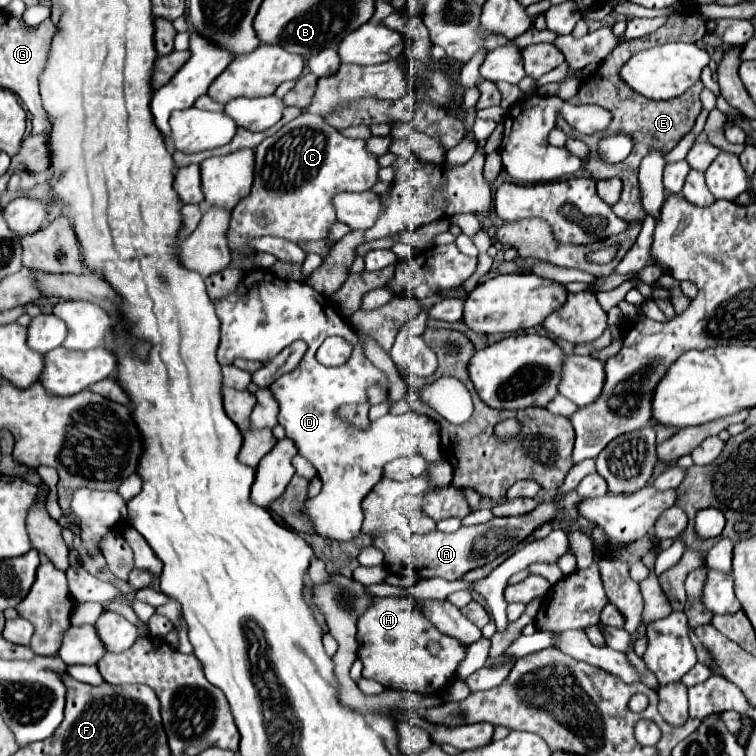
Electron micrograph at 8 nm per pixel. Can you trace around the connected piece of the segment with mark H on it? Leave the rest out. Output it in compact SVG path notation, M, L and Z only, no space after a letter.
M380 597L358 619L358 659L364 663L362 677L374 679L386 689L410 693L442 691L456 677L460 661L466 657L466 645L440 633L418 609L402 597Z

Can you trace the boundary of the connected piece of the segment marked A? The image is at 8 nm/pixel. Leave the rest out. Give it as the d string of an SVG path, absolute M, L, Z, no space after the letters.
M554 499L548 503L540 503L532 513L522 515L522 517L494 517L492 521L476 527L460 527L456 533L442 533L442 531L432 531L426 535L416 535L416 533L386 533L386 535L376 535L374 537L374 547L384 551L384 565L390 571L400 571L402 567L412 567L424 579L428 577L442 577L448 581L460 579L464 573L482 567L490 561L494 561L498 555L510 551L516 543L526 539L536 527L542 523L550 521L556 513Z

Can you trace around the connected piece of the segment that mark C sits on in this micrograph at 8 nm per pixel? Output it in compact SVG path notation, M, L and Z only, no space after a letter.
M298 115L256 147L254 185L232 211L230 249L248 251L248 241L262 235L284 237L294 243L328 237L330 225L336 223L332 197L342 191L368 191L378 183L378 169L376 155L364 149L362 139L344 137L318 115Z

